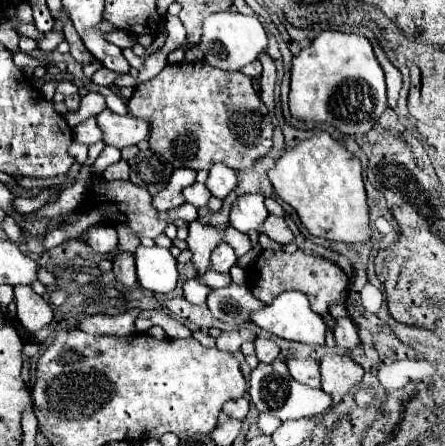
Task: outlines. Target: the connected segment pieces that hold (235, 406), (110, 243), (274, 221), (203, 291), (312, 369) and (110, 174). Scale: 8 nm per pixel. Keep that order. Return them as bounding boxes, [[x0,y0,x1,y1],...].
[[222,399,248,419],[86,223,118,255],[264,215,294,245],[184,279,210,303],[286,359,320,387],[102,159,128,181]]

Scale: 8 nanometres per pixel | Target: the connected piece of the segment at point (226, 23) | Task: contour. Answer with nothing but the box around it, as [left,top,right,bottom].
[196,11,268,71]

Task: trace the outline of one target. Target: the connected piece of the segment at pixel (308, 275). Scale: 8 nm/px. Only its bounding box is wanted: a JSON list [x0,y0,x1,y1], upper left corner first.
[248,249,348,313]

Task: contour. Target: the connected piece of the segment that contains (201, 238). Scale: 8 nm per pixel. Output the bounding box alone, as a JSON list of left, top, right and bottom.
[188,221,224,274]

